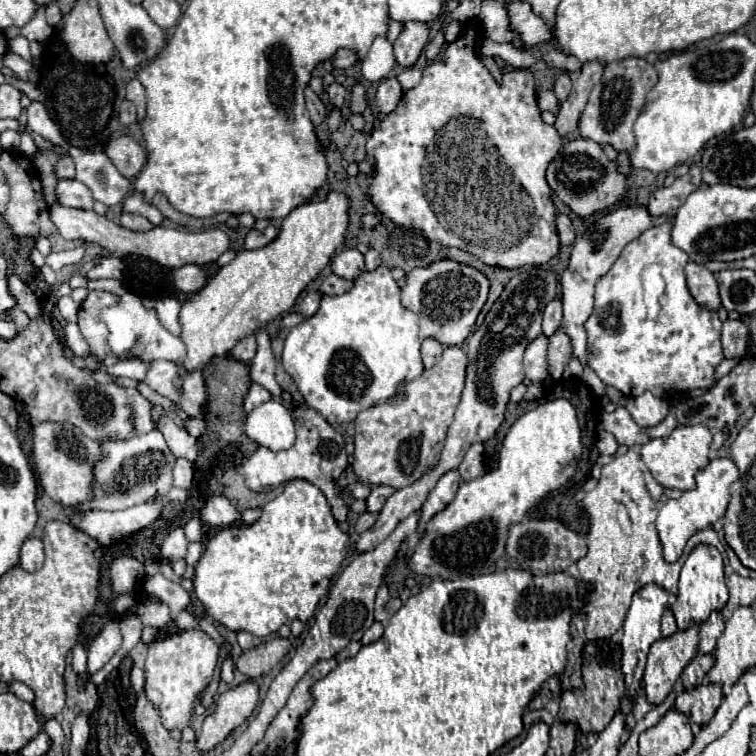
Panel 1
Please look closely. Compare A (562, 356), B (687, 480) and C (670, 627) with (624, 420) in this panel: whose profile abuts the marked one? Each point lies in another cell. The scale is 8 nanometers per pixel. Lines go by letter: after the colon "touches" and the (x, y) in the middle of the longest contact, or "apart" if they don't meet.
A: apart
B: touches (659, 437)
C: apart

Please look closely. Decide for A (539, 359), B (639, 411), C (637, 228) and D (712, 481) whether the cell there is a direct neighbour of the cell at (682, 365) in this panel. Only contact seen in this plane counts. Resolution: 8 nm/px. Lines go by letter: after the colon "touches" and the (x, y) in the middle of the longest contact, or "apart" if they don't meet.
A: apart
B: touches (652, 394)
C: touches (593, 300)
D: apart

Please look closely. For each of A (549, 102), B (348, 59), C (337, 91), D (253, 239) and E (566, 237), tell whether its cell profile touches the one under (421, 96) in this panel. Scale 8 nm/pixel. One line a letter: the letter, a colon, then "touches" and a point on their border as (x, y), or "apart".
A: touches (537, 102)
B: apart
C: apart
D: apart
E: touches (557, 231)

